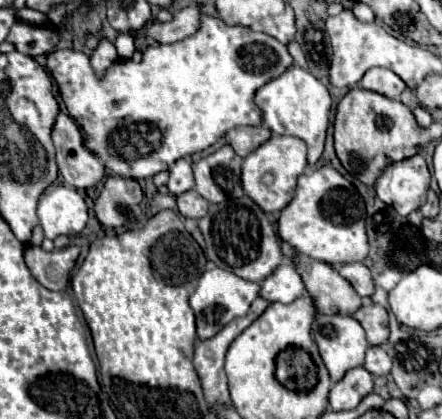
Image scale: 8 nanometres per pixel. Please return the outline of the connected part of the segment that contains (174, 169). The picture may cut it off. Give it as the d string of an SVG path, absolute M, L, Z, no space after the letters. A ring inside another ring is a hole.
M181 158L177 160L171 168L169 168L169 182L167 182L167 188L173 196L179 196L191 188L195 188L195 182L193 182L193 168L191 168L191 162Z

